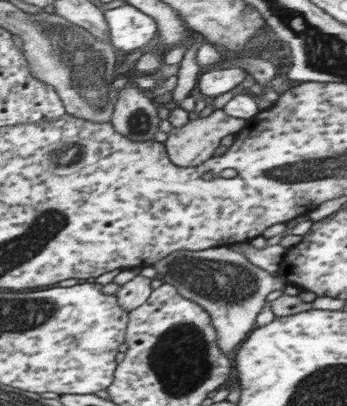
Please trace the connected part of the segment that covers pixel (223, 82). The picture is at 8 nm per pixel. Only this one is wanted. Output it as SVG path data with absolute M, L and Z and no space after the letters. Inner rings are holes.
M238 67L227 68L226 70L211 70L208 74L198 76L196 89L205 96L217 97L241 85L243 76L243 70Z

